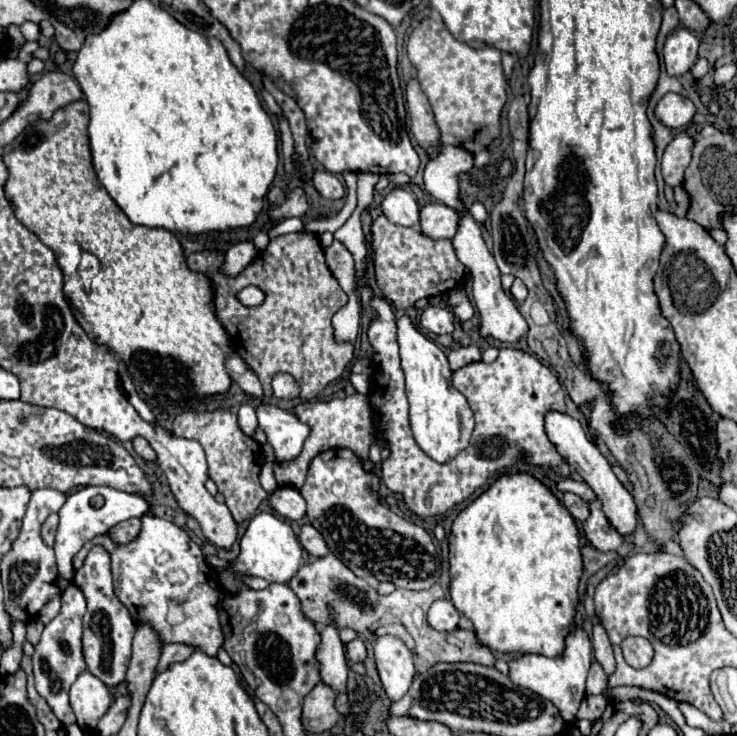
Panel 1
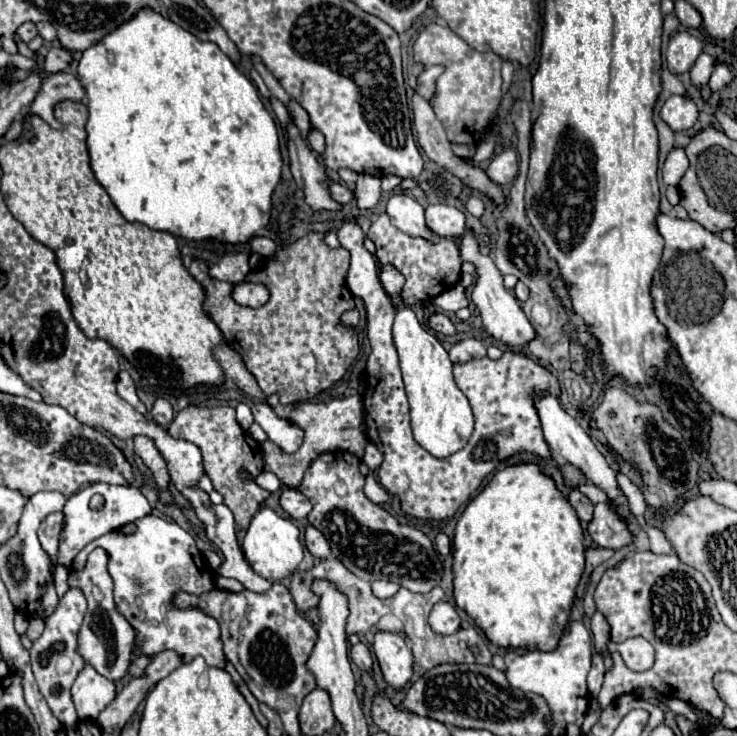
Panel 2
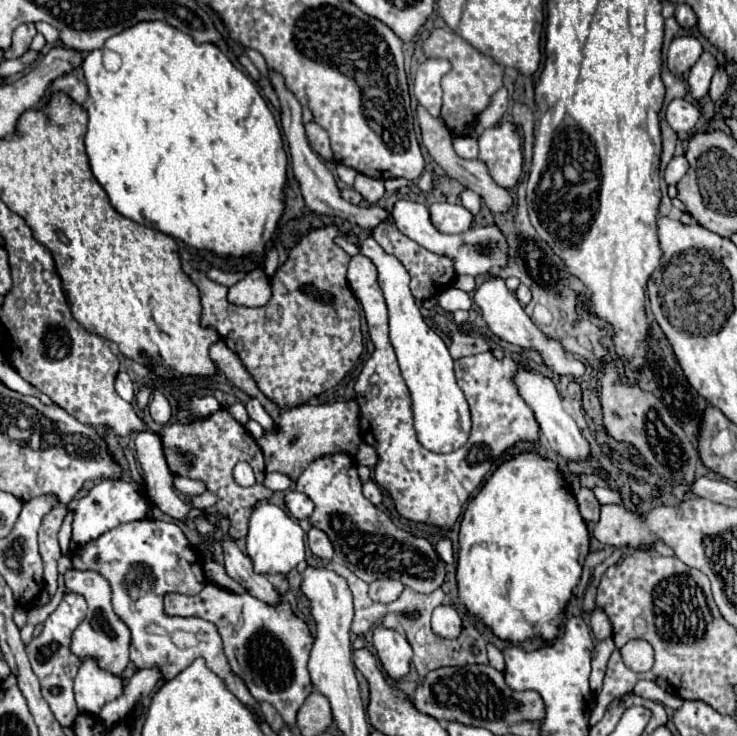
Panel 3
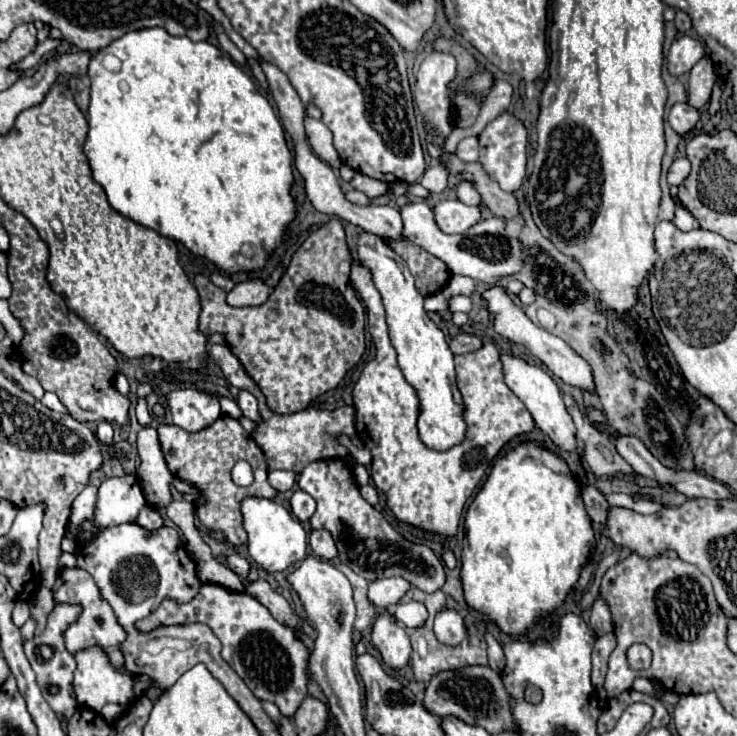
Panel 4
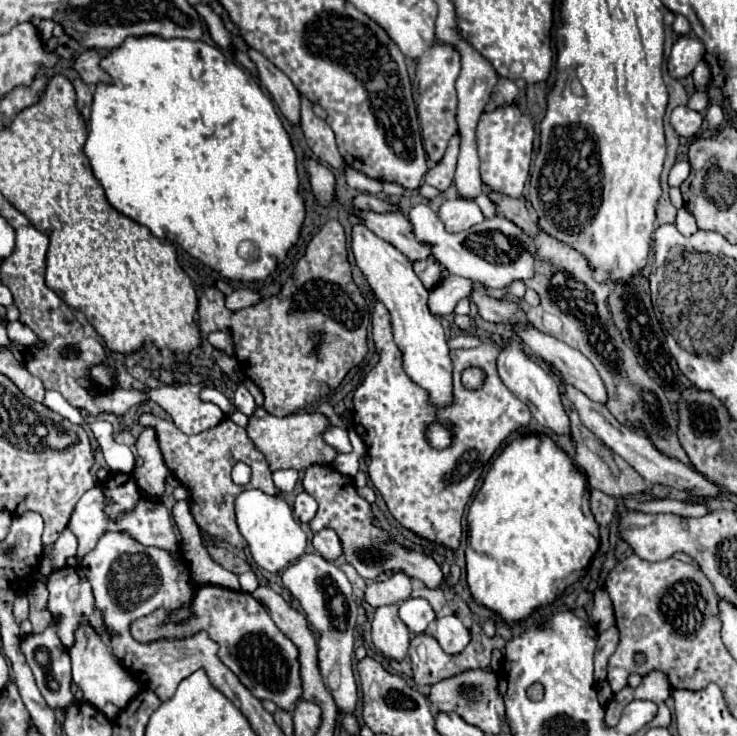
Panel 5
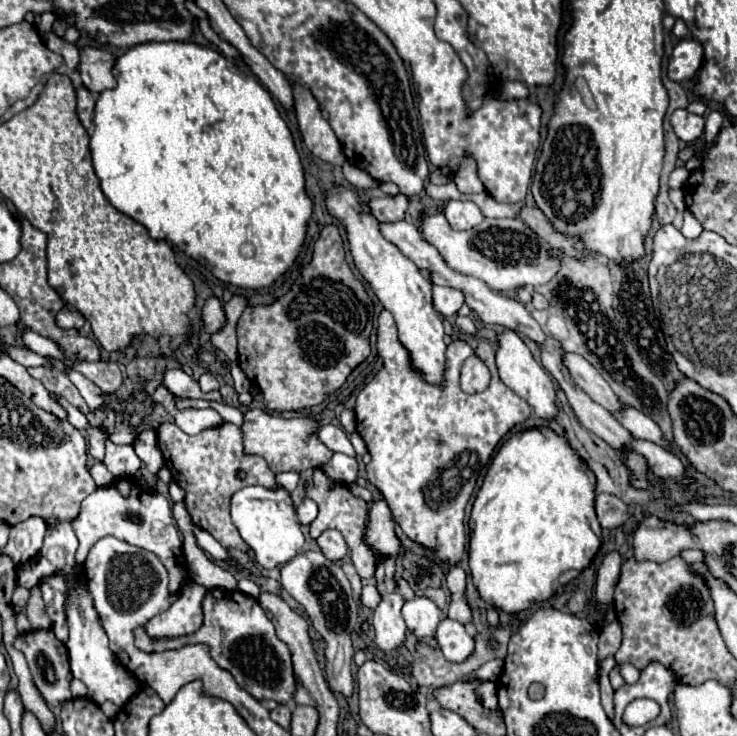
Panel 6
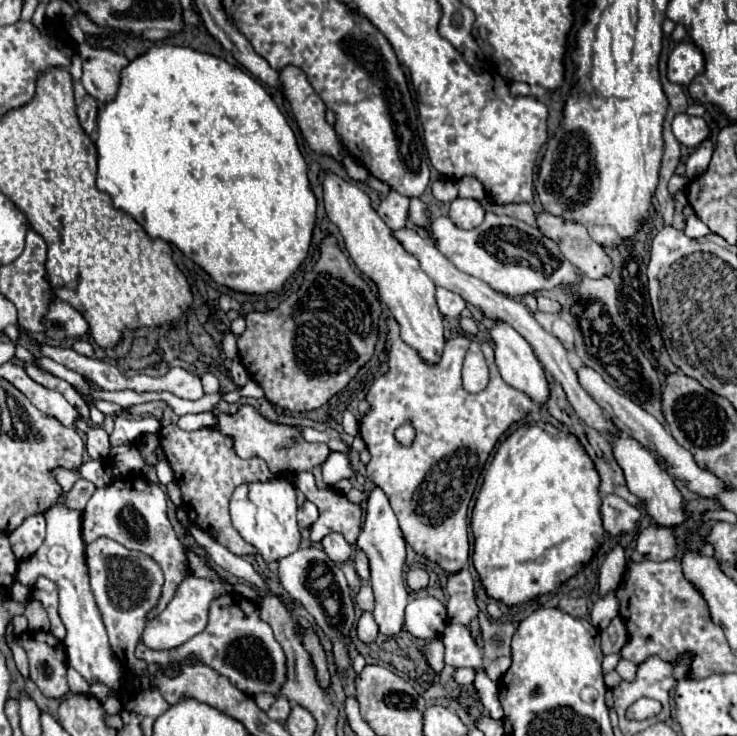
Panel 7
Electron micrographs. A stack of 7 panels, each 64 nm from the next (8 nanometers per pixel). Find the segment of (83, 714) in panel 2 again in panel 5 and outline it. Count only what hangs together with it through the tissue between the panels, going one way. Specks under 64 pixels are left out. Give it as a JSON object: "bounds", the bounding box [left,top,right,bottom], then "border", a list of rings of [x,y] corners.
{"bounds":[70,626,140,710],"border":[[[88,626],[76,630],[76,644],[70,648],[70,658],[72,658],[74,684],[82,690],[82,700],[98,710],[104,708],[104,704],[108,702],[112,702],[118,708],[126,708],[130,700],[140,692],[140,682],[110,652],[104,636],[100,636],[96,630]]]}

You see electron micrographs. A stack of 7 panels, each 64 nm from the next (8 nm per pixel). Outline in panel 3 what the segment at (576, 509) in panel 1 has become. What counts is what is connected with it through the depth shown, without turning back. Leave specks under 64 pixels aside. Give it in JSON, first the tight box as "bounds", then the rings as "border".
{"bounds":[574,488,600,524],"border":[[[580,488],[580,490],[574,494],[574,498],[576,498],[576,502],[578,502],[578,508],[580,508],[582,518],[588,518],[588,524],[594,524],[596,518],[600,518],[600,504],[598,504],[598,500],[594,498],[592,490]]]}

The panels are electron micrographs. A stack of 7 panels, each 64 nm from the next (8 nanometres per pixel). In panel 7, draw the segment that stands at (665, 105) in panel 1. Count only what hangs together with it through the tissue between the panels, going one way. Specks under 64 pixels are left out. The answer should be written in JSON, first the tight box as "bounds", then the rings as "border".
{"bounds":[672,114,710,148],"border":[[[676,114],[672,120],[672,132],[676,136],[676,140],[688,148],[698,146],[700,142],[704,142],[710,134],[708,124],[704,118],[698,116],[688,116],[688,114]]]}

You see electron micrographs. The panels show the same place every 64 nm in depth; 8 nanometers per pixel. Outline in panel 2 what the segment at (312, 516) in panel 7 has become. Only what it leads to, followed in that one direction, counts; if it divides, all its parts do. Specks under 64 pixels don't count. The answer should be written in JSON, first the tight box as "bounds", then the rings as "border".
{"bounds":[280,488,312,518],"border":[[[284,488],[280,494],[280,508],[290,516],[290,518],[306,518],[312,506],[308,504],[308,498],[296,490],[296,488]]]}

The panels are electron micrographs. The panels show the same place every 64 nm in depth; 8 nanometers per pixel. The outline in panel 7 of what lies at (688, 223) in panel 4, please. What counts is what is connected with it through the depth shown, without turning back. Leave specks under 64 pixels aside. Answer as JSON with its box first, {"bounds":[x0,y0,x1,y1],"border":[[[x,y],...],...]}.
{"bounds":[684,214,710,238],"border":[[[694,214],[686,218],[686,226],[684,226],[684,234],[686,234],[686,236],[690,236],[690,238],[702,238],[702,236],[706,236],[708,232],[710,232],[708,226],[706,226],[702,220],[698,220]]]}

